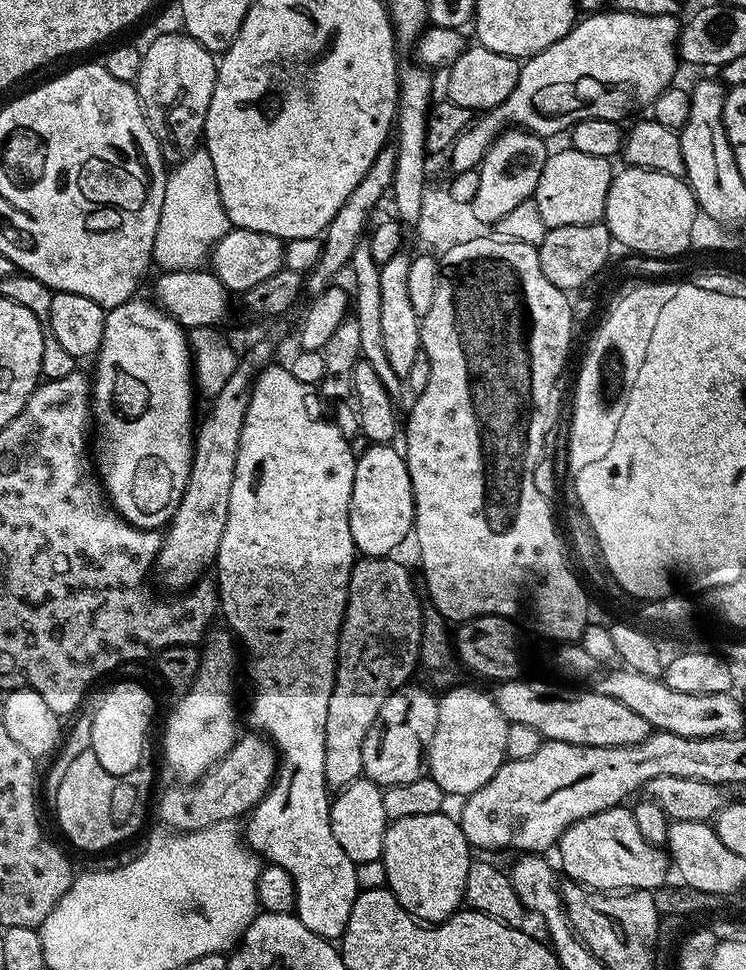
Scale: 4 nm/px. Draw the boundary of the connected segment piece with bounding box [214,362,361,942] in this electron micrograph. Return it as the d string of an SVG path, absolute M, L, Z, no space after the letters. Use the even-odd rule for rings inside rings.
M277 362L269 363L267 366L260 369L255 380L252 381L252 393L250 394L250 407L246 409L246 422L242 422L242 438L238 442L238 454L236 455L236 465L234 466L234 486L230 486L230 514L226 514L226 530L222 530L222 542L218 542L218 554L216 555L216 563L214 565L214 583L216 585L216 592L220 596L220 606L218 609L219 615L224 616L227 627L230 629L233 637L238 641L239 647L248 651L248 676L252 679L252 705L248 708L248 720L255 731L266 734L268 739L276 745L278 753L278 763L276 765L276 777L272 780L270 790L262 798L262 802L258 802L258 806L253 808L246 820L246 843L249 848L256 851L256 855L263 858L269 864L277 864L282 866L282 870L286 870L286 874L290 874L290 878L294 878L294 886L296 887L296 910L294 915L302 922L302 926L306 926L306 930L310 930L314 934L318 934L323 940L329 942L339 941L340 937L344 935L346 930L346 922L350 922L350 910L354 910L354 902L356 901L356 893L361 891L358 886L358 878L356 877L355 862L350 858L346 858L346 850L342 850L342 846L338 846L337 840L334 838L334 830L330 826L330 810L332 805L330 803L330 789L326 782L326 710L330 710L330 694L334 690L334 682L336 681L336 651L340 645L340 627L344 621L344 611L348 605L348 583L352 577L352 568L357 562L358 553L354 546L354 538L350 538L350 502L352 501L352 491L354 490L354 470L356 469L356 461L358 459L357 453L352 453L352 448L348 445L346 437L340 433L340 428L336 424L331 424L328 420L320 420L320 416L311 408L308 403L312 400L313 389L309 385L303 384L294 375L291 370L284 364L276 364Z

